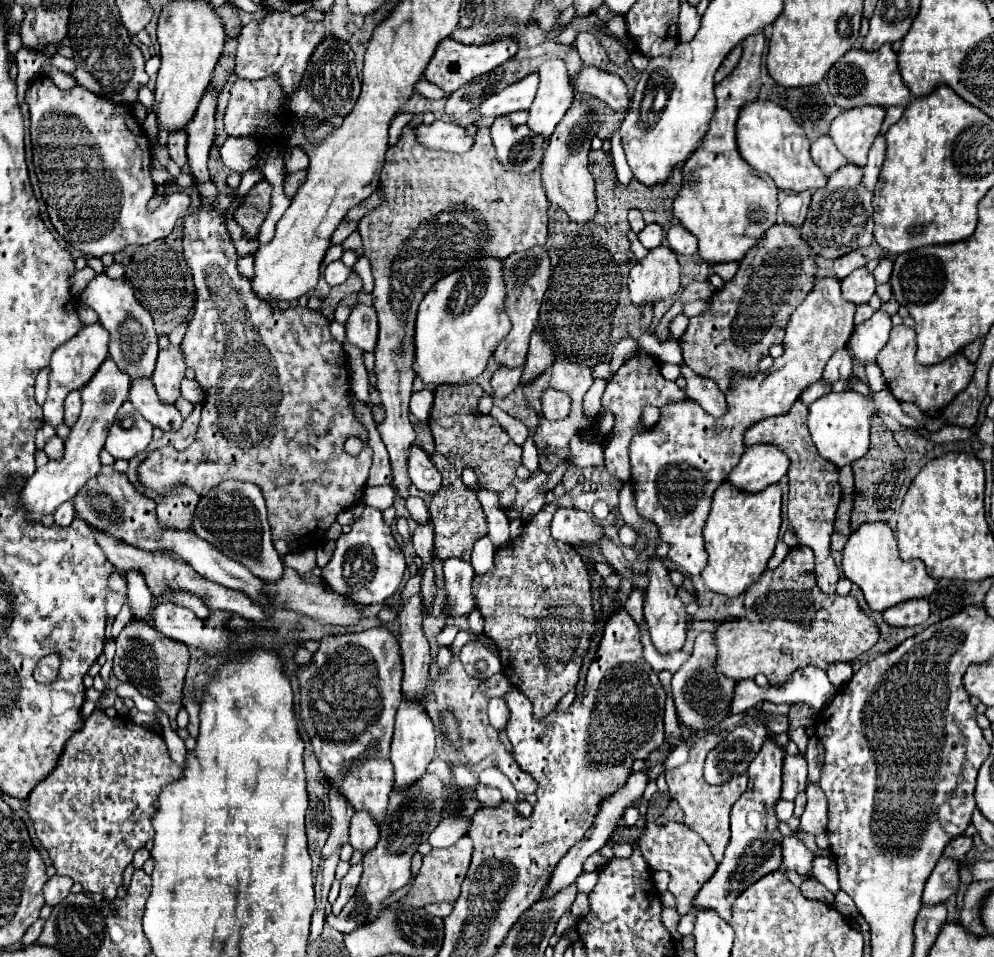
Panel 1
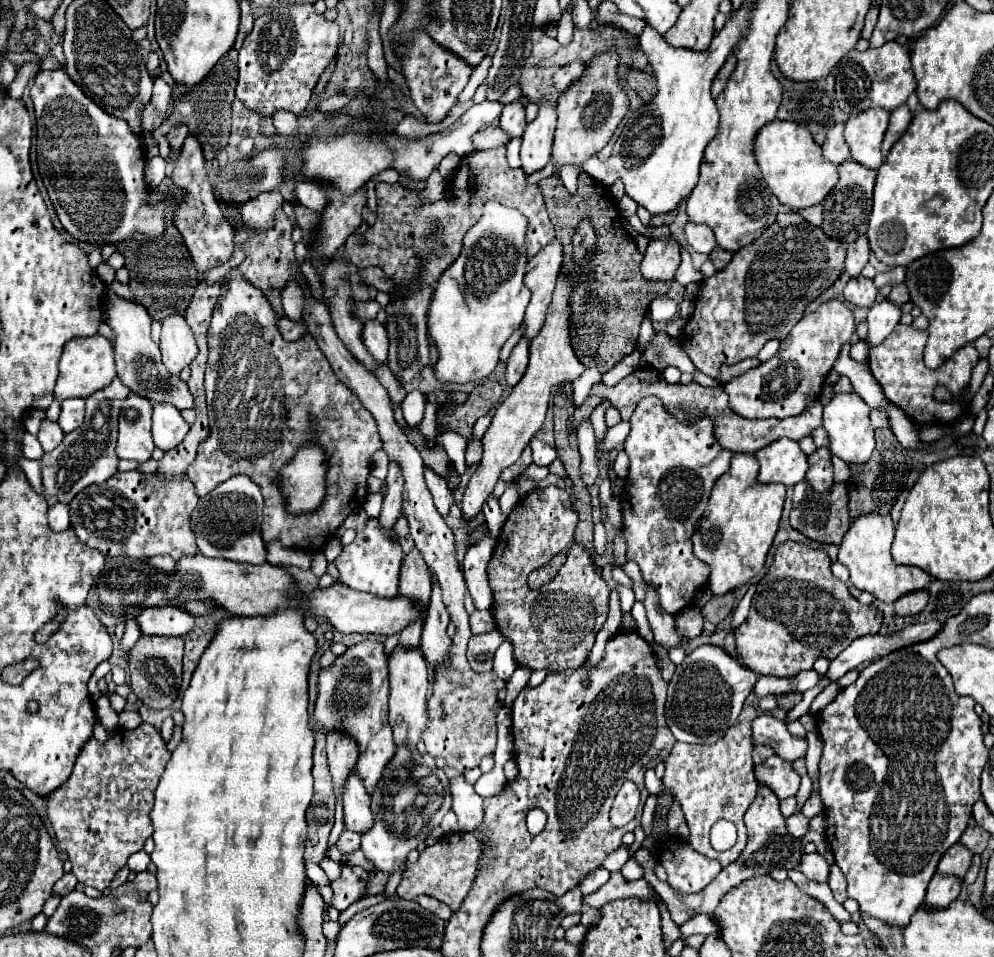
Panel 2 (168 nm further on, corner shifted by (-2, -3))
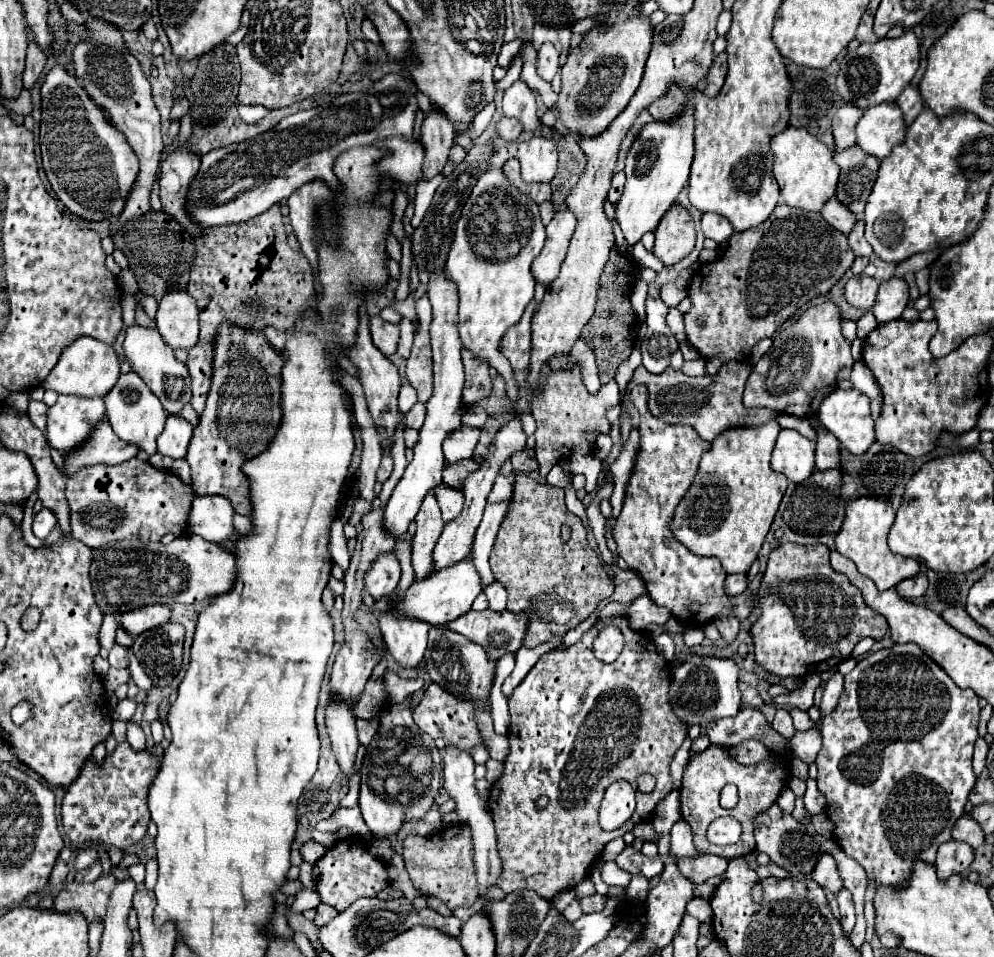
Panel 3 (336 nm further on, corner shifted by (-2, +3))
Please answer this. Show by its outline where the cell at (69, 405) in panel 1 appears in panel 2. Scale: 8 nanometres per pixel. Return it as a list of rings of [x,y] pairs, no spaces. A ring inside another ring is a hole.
[[[67,399],[63,401],[63,409],[59,415],[59,427],[63,429],[63,433],[75,431],[77,427],[81,427],[85,419],[85,399]]]

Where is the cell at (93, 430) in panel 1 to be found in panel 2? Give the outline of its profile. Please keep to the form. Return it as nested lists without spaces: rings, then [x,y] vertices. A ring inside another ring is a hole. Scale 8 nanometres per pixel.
[[[115,377],[109,387],[93,393],[87,399],[85,423],[63,437],[63,441],[41,459],[41,475],[45,497],[57,497],[59,503],[69,503],[79,491],[87,485],[105,483],[111,475],[117,473],[119,457],[115,453],[117,443],[117,417],[127,395],[127,387]]]

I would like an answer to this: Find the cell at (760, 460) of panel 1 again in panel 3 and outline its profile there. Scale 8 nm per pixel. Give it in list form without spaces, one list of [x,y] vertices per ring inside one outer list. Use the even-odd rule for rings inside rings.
[[[783,429],[771,455],[771,469],[783,473],[793,483],[805,481],[815,471],[815,443],[799,431]]]

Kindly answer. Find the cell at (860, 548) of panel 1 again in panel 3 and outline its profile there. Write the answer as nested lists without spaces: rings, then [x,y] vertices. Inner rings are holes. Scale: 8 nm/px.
[[[861,497],[857,501],[851,501],[845,511],[845,521],[841,525],[841,531],[835,537],[835,547],[841,555],[849,557],[861,575],[869,577],[879,591],[893,589],[899,581],[907,577],[915,577],[921,571],[921,565],[915,559],[907,559],[901,555],[893,555],[887,547],[887,533],[893,525],[895,519],[895,509],[891,507],[889,501],[879,501],[879,499],[869,499]]]

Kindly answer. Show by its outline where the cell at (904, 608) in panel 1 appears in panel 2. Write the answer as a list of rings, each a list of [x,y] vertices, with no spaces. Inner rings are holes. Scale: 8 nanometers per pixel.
[[[921,589],[921,591],[911,591],[907,595],[903,595],[901,599],[897,599],[895,609],[899,615],[917,615],[929,601],[929,591]]]

